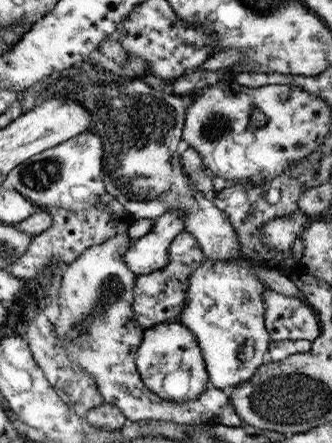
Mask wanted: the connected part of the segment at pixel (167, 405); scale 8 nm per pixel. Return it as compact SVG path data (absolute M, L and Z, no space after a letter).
M125 231L88 247L79 258L66 264L62 289L56 298L59 316L52 325L56 337L65 343L68 358L94 376L101 397L119 407L128 422L159 420L200 427L217 424L239 427L242 416L217 386L209 386L195 401L176 403L159 397L143 382L136 364L137 351L145 337L133 308L137 275L125 262L125 253L131 245L133 241Z

